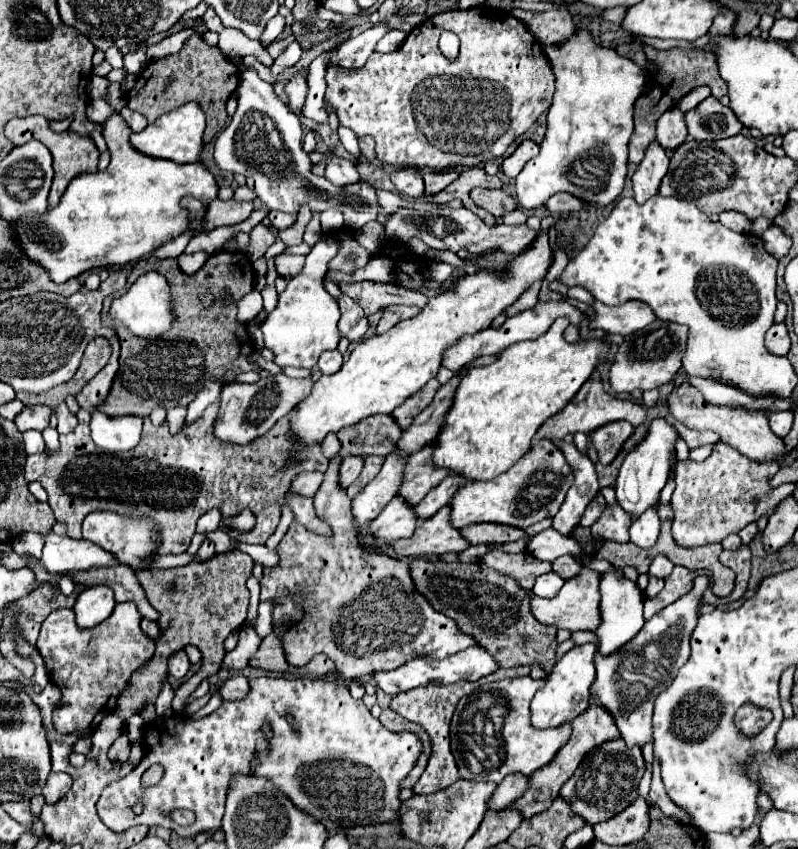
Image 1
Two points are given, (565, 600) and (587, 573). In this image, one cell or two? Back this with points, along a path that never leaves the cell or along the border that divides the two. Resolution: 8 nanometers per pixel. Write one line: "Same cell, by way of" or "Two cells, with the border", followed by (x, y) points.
Same cell, by way of (575, 592)

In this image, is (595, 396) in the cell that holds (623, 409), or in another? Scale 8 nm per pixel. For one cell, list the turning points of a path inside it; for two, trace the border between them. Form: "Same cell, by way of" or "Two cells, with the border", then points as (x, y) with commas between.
Same cell, by way of (608, 406)

